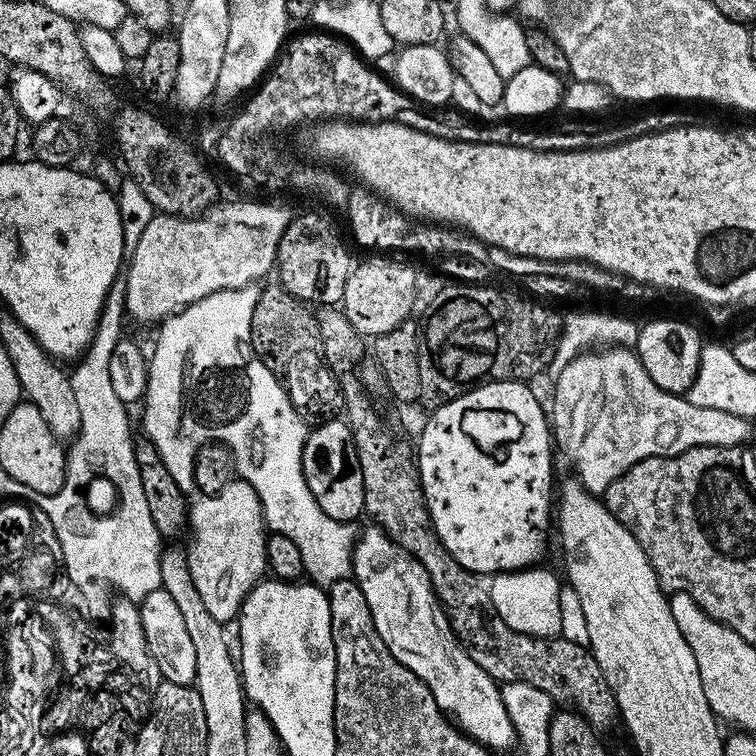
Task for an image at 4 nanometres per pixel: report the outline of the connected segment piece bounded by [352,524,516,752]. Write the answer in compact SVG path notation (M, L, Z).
M367 527L352 549L352 576L366 597L379 637L394 658L426 684L439 708L461 731L494 752L513 747L516 731L502 702L501 687L470 658L454 634L425 568L379 527Z

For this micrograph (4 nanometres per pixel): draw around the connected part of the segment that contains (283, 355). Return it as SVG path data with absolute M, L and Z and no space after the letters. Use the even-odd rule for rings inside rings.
M279 283L267 284L260 288L252 315L252 345L256 357L282 381L288 389L290 402L305 421L337 419L344 411L344 389L324 357L317 313L304 301L291 296Z

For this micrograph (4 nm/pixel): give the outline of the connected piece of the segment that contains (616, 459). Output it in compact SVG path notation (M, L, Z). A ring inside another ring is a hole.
M604 346L599 350L585 350L575 356L556 375L556 389L550 404L550 431L555 447L572 463L575 479L587 492L603 494L610 482L617 480L630 466L646 458L677 456L698 446L726 446L734 448L745 443L749 421L726 410L710 410L710 406L694 406L683 395L667 392L646 374L639 356L628 346Z

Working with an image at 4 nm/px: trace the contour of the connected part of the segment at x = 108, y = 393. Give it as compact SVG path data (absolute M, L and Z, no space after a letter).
M117 282L108 291L90 346L85 350L84 355L75 361L73 368L76 369L71 369L70 372L82 420L80 432L70 441L70 447L66 452L66 479L64 490L59 493L58 499L64 502L66 514L76 516L78 524L88 524L88 520L94 519L97 514L106 517L109 528L100 531L100 537L90 536L88 552L92 552L92 556L104 556L104 568L108 572L111 587L120 591L117 593L139 602L146 594L150 594L158 587L162 537L159 530L155 528L149 507L141 499L142 481L139 477L138 462L135 461L134 435L132 436L132 428L128 425L130 408L122 402L122 398L118 398L118 393L115 392L110 379L110 357L114 355L114 346L118 346L118 342L122 339L123 332L120 331L124 328L124 320L126 321L124 286L123 283Z

